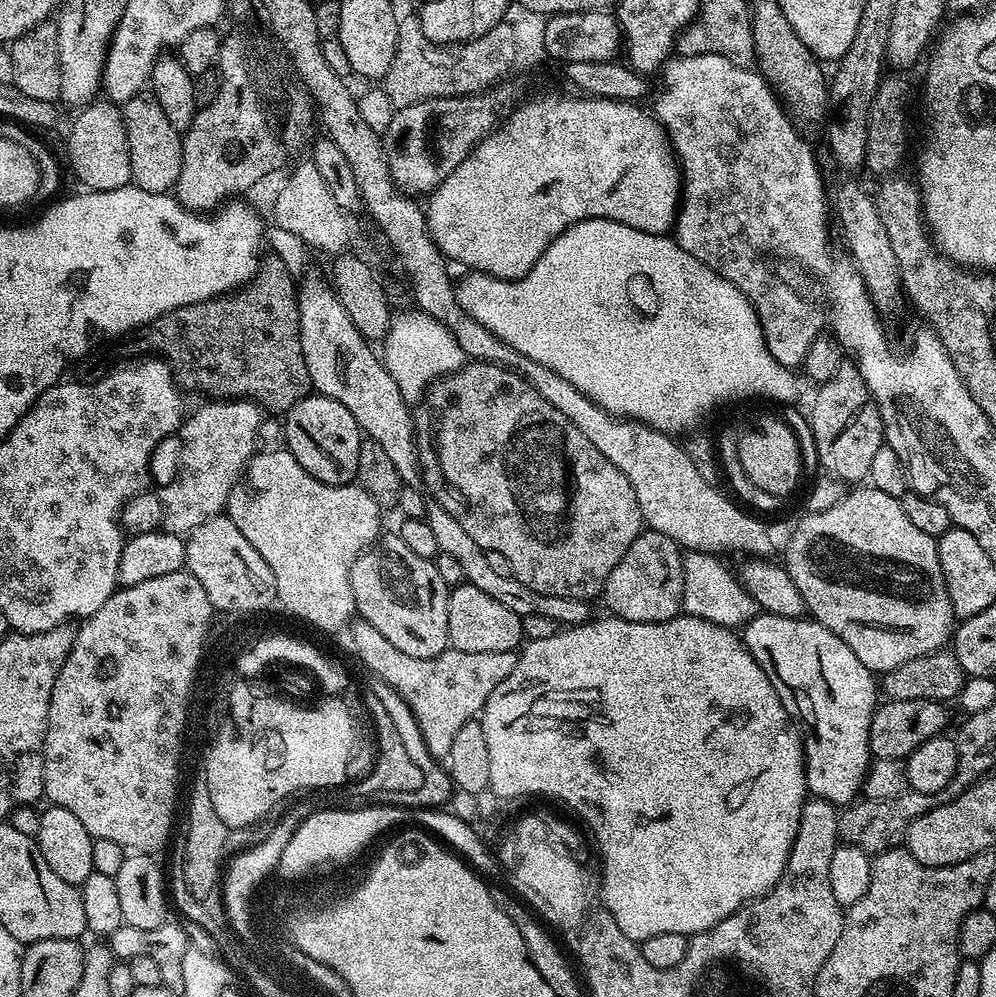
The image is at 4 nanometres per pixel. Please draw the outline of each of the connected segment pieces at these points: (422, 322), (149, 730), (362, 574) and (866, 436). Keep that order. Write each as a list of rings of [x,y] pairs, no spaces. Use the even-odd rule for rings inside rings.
[[[419,310],[411,311],[397,311],[393,315],[382,341],[382,359],[404,401],[410,406],[416,406],[437,380],[463,368],[466,360],[463,350],[452,337],[452,331],[441,320]]]
[[[187,570],[174,574],[162,574],[159,578],[146,578],[146,582],[138,582],[134,586],[125,588],[117,587],[106,602],[94,615],[83,621],[84,625],[76,628],[74,646],[62,662],[62,670],[58,670],[58,678],[54,678],[54,690],[50,694],[50,710],[48,711],[48,729],[44,735],[44,796],[55,807],[70,810],[82,826],[92,835],[93,840],[107,838],[109,842],[118,842],[132,854],[156,854],[156,851],[173,835],[167,826],[168,804],[172,792],[172,776],[176,760],[176,738],[180,729],[181,716],[184,708],[184,693],[189,692],[192,668],[199,664],[196,655],[200,649],[201,637],[210,629],[205,623],[208,620],[208,602],[205,590],[198,578]]]
[[[398,534],[381,535],[368,551],[362,553],[352,567],[352,593],[359,619],[370,622],[386,642],[394,642],[398,650],[414,654],[414,658],[434,658],[448,647],[448,593],[449,585],[442,582],[435,563],[418,558],[402,542]]]
[[[842,362],[835,378],[819,385],[816,392],[810,408],[810,428],[818,460],[824,468],[822,470],[833,479],[846,484],[860,479],[863,481],[869,472],[871,459],[884,446],[884,429],[879,425],[879,416],[874,408],[862,411],[867,403],[869,405],[870,397],[855,363]]]

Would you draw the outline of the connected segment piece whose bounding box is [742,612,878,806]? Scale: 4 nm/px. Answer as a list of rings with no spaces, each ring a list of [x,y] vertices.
[[[760,612],[743,625],[742,639],[798,725],[804,741],[809,793],[837,806],[851,805],[861,795],[864,775],[873,759],[870,722],[878,707],[877,677],[858,662],[858,654],[838,634],[811,618],[782,618]]]

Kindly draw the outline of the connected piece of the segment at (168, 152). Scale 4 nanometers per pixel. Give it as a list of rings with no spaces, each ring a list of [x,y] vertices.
[[[141,90],[129,100],[123,101],[124,125],[128,139],[128,153],[130,154],[130,170],[132,171],[132,184],[137,188],[146,190],[150,194],[171,193],[178,182],[178,174],[182,174],[182,134],[170,124],[166,113],[159,105],[159,100],[151,91]]]

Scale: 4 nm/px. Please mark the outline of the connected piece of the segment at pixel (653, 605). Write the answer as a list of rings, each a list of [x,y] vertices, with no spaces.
[[[651,530],[641,531],[638,538],[622,554],[622,562],[610,570],[610,578],[606,578],[602,601],[609,608],[611,615],[618,620],[629,620],[639,624],[657,624],[681,615],[684,606],[684,556],[679,544],[675,544],[666,534]]]

